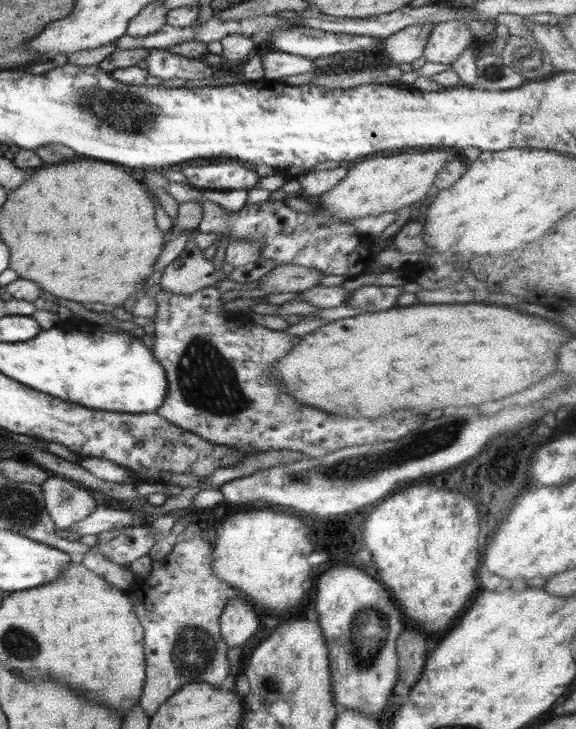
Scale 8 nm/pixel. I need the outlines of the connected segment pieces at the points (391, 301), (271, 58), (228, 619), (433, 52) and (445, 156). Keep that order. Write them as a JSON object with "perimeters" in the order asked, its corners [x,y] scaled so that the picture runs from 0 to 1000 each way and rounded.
{"perimeters":[[[[628,392],[611,401],[599,417],[639,421],[641,429],[667,428],[691,417],[691,406],[701,402],[698,392]]],[[[467,66],[450,67],[448,73],[455,81],[460,104],[464,110],[488,110],[486,104],[514,104],[514,102],[528,102],[528,99],[545,99],[545,85],[542,81],[470,69]]],[[[418,816],[396,823],[382,845],[382,870],[394,886],[420,888],[448,864],[451,853],[444,848],[441,829]]],[[[816,29],[766,30],[750,37],[734,77],[743,85],[783,89],[799,77],[799,73],[819,60],[821,49]]],[[[774,206],[701,207],[681,214],[653,214],[642,219],[628,219],[618,228],[608,225],[601,241],[576,261],[559,266],[561,291],[587,305],[608,305],[616,299],[653,296],[665,291],[689,291],[736,273],[767,228],[785,219],[792,219],[788,211]]]]}

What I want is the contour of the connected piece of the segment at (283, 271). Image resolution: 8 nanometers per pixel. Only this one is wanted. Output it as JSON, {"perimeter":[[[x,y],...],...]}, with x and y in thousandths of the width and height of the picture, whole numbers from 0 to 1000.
{"perimeter":[[[483,364],[451,383],[448,395],[474,401],[521,401],[547,394],[568,376],[547,368],[531,368],[517,364]]]}

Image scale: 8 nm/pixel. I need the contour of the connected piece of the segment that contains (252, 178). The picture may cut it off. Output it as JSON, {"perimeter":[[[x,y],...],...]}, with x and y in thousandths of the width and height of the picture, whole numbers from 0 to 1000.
{"perimeter":[[[401,219],[394,224],[373,222],[359,228],[314,229],[323,251],[345,261],[438,261],[448,258],[451,240],[427,224]]]}

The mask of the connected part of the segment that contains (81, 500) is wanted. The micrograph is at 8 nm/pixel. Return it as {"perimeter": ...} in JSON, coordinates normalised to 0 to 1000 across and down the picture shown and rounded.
{"perimeter":[[[83,654],[69,664],[69,671],[78,698],[101,727],[146,713],[167,697],[167,683],[153,672],[128,667],[118,656]]]}

